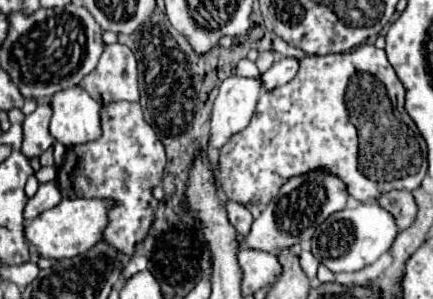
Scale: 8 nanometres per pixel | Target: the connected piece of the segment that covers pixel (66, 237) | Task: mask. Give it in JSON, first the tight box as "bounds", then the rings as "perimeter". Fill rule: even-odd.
{"bounds":[26,197,114,259],"perimeter":[[[64,197],[62,203],[50,211],[44,211],[34,221],[26,225],[26,239],[38,249],[42,257],[68,259],[88,251],[94,243],[102,239],[104,229],[108,227],[108,211],[114,207],[110,199],[84,199],[84,197]]]}

